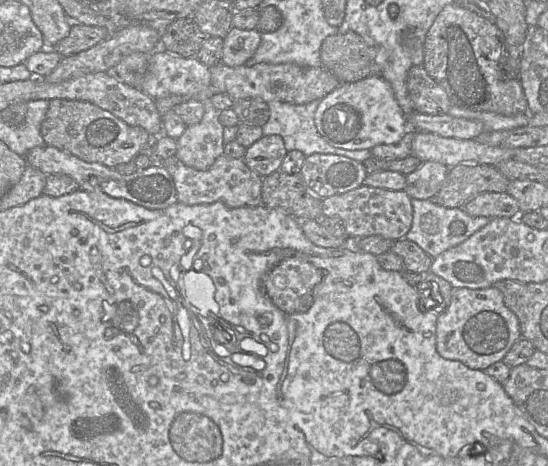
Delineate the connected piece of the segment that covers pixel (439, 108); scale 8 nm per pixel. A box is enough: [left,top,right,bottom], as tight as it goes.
[406,66,451,115]

